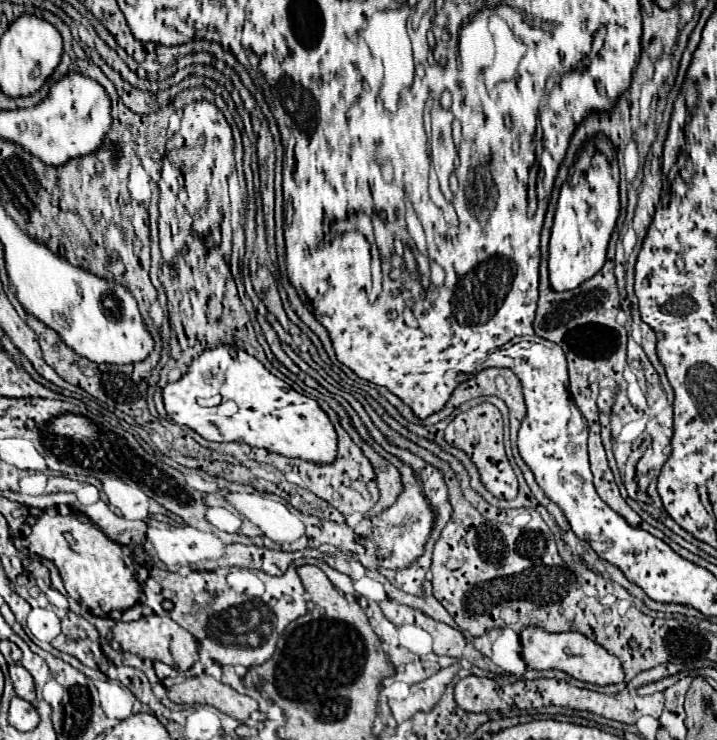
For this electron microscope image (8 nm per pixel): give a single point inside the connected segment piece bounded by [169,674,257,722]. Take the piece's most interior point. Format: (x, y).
(202, 690)

